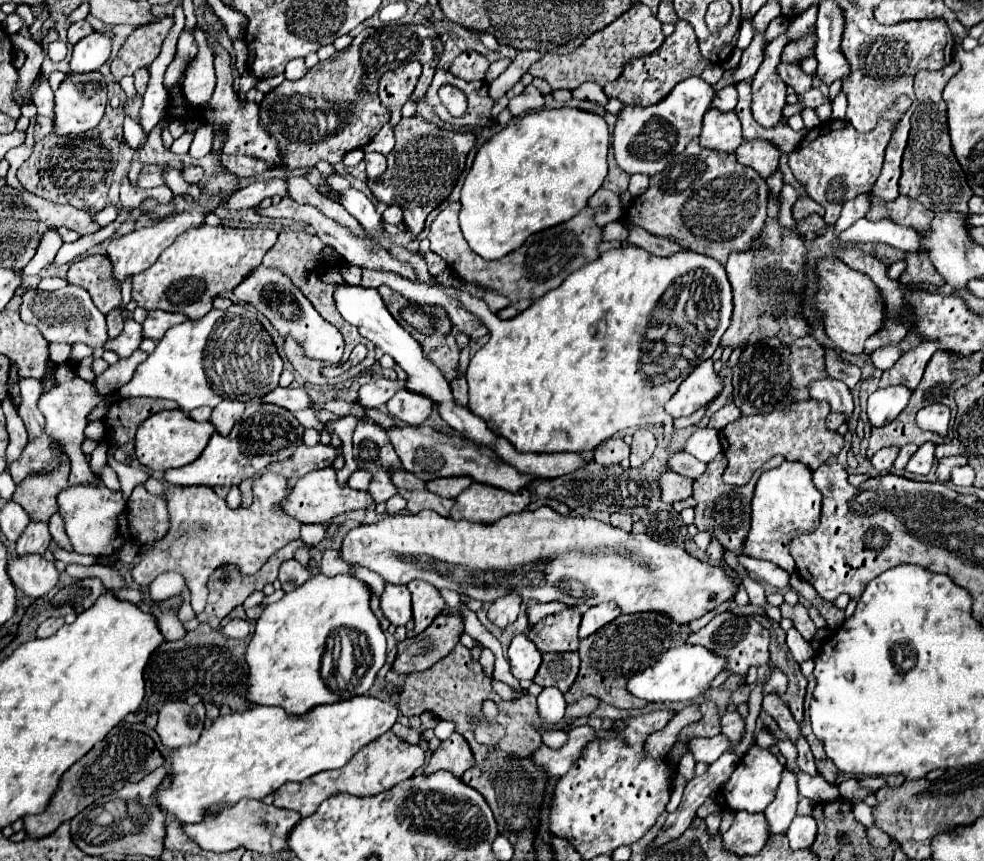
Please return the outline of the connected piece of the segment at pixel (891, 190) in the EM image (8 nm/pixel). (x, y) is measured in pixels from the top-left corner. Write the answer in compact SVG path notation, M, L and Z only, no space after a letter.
M912 108L902 116L898 128L892 134L892 140L886 148L886 158L884 158L884 166L882 172L872 188L872 194L882 198L882 200L894 200L898 198L898 178L900 178L900 162L902 162L902 152L908 140L908 132L910 132L910 116L912 116Z

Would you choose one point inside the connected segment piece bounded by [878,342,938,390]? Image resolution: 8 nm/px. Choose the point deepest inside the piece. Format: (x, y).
(908, 370)

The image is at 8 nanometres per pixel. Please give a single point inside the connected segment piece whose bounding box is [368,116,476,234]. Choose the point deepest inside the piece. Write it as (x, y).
(423, 167)

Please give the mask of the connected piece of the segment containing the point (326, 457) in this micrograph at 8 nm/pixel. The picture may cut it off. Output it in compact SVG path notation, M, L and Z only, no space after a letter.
M302 444L296 448L296 452L288 460L271 463L268 466L275 466L273 469L275 473L286 476L290 482L296 482L300 476L312 470L322 470L326 466L332 466L334 458L336 458L336 450L332 446L316 444L308 448Z

